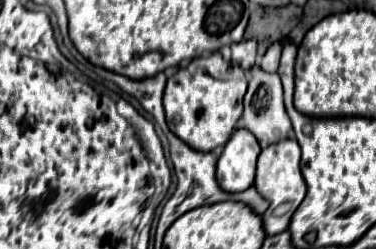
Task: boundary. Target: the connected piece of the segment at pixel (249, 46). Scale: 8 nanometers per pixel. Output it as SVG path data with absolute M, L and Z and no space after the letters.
M249 39L249 41L239 41L235 45L231 45L233 57L231 61L237 63L243 71L249 71L255 65L255 55L257 55L257 41Z

